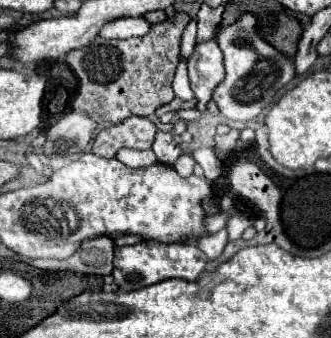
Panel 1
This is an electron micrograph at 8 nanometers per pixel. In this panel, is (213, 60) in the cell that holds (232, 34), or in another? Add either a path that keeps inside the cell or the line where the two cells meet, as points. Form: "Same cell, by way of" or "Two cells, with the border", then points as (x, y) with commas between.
Two cells, with the border (213, 99), (215, 87), (223, 81), (226, 75), (226, 72), (224, 72), (224, 55), (214, 38)

